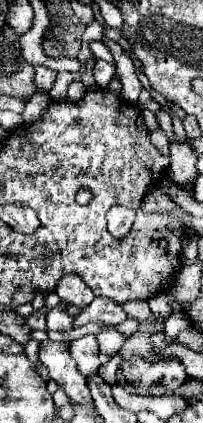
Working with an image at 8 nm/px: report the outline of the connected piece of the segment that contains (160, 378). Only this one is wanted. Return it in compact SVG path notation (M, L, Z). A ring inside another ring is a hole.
M133 357L121 363L123 375L133 387L151 387L161 385L165 389L177 389L185 383L187 373L177 359L147 363L141 357Z

